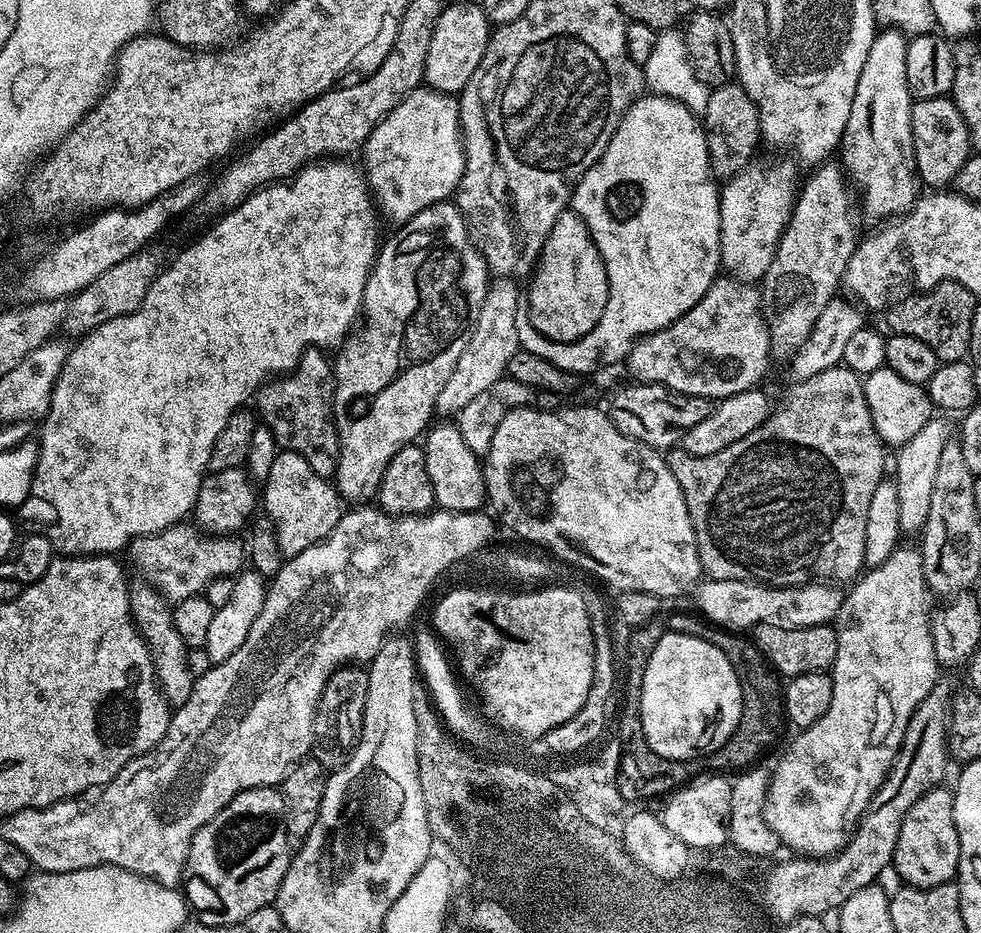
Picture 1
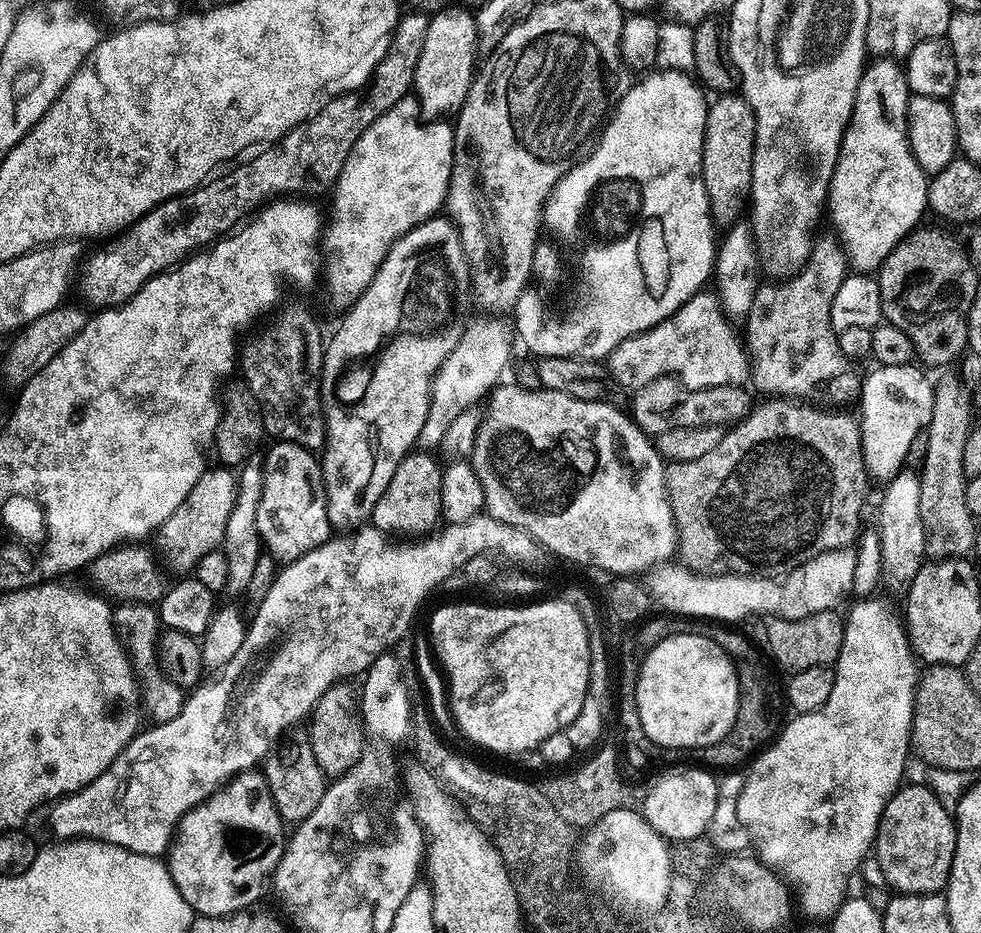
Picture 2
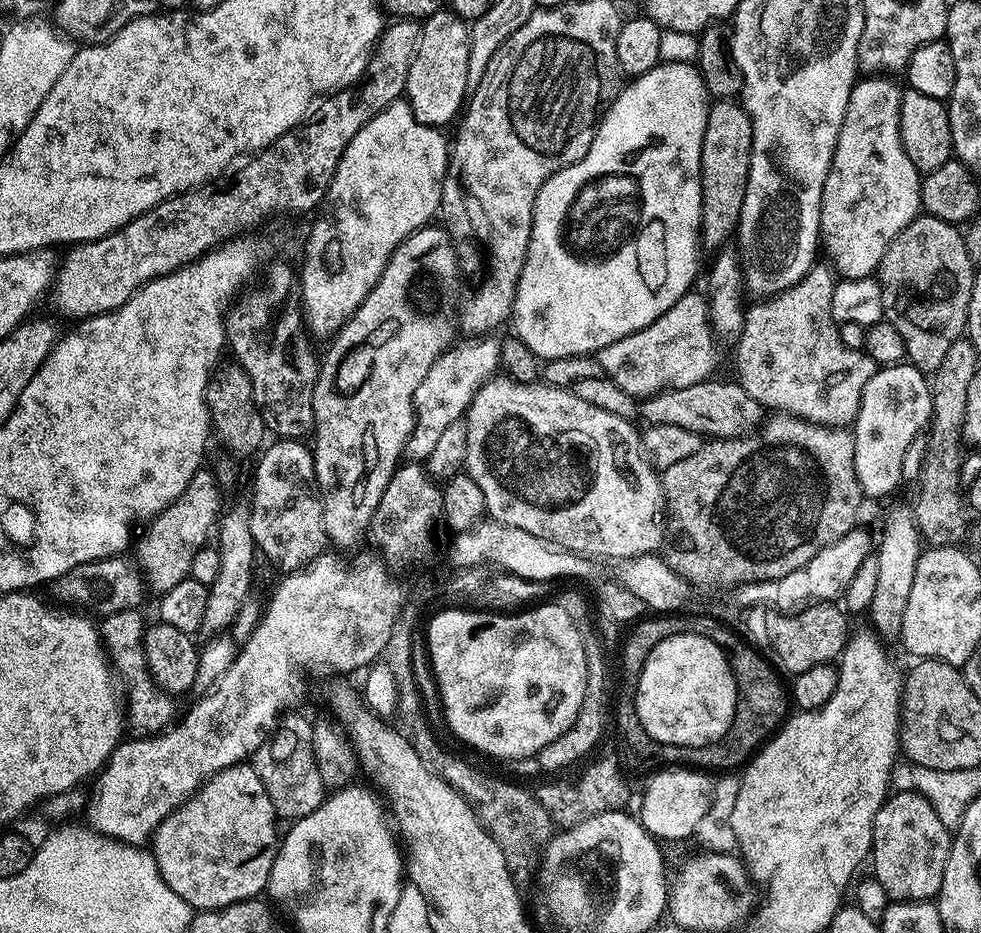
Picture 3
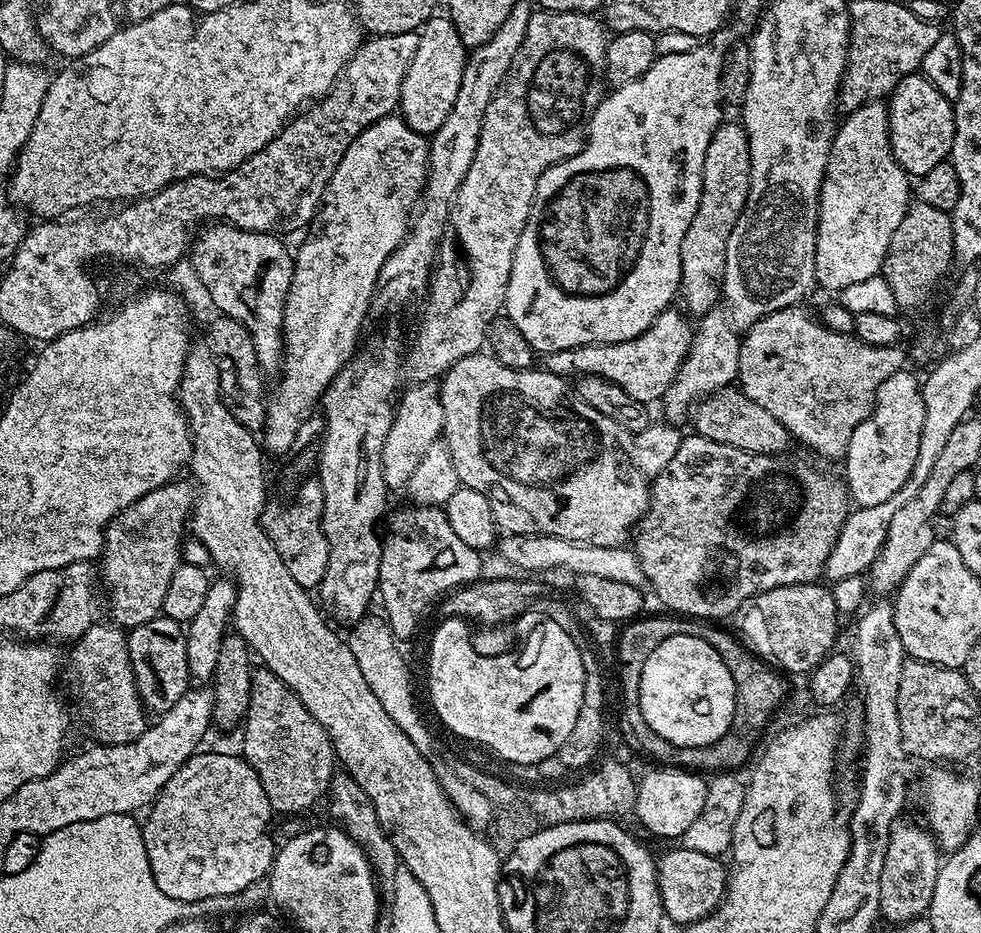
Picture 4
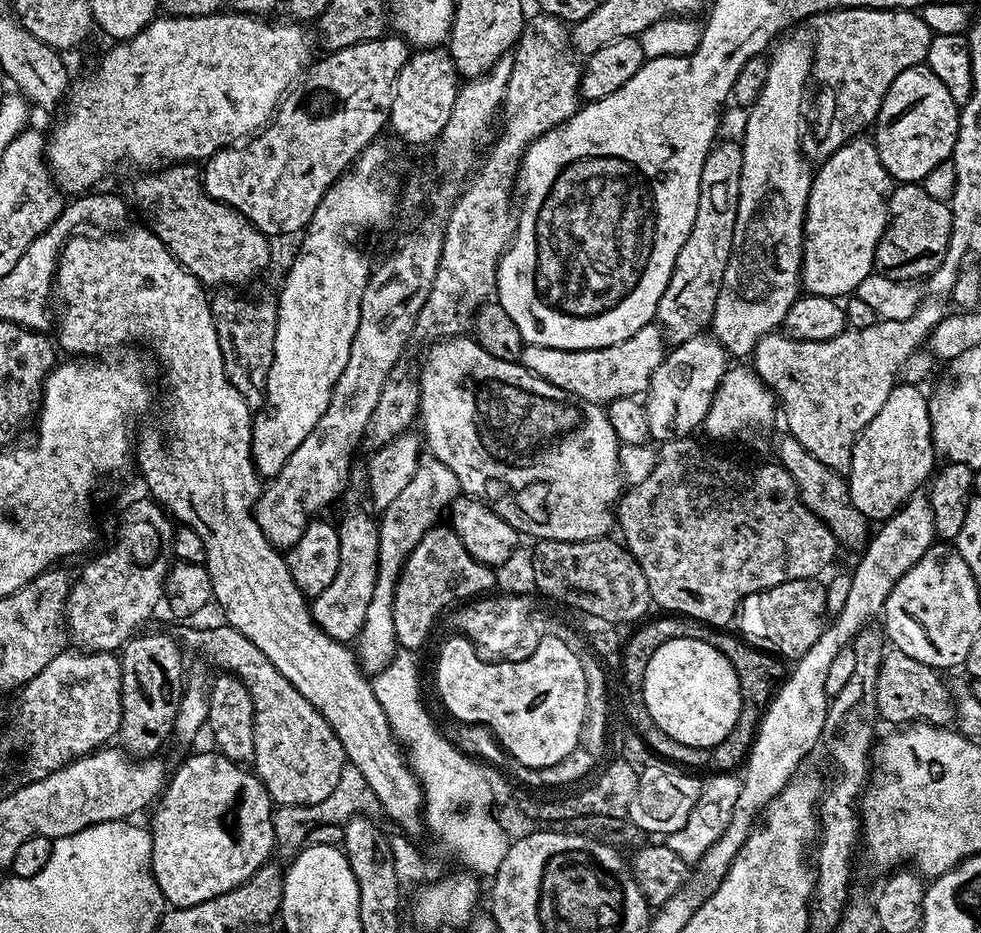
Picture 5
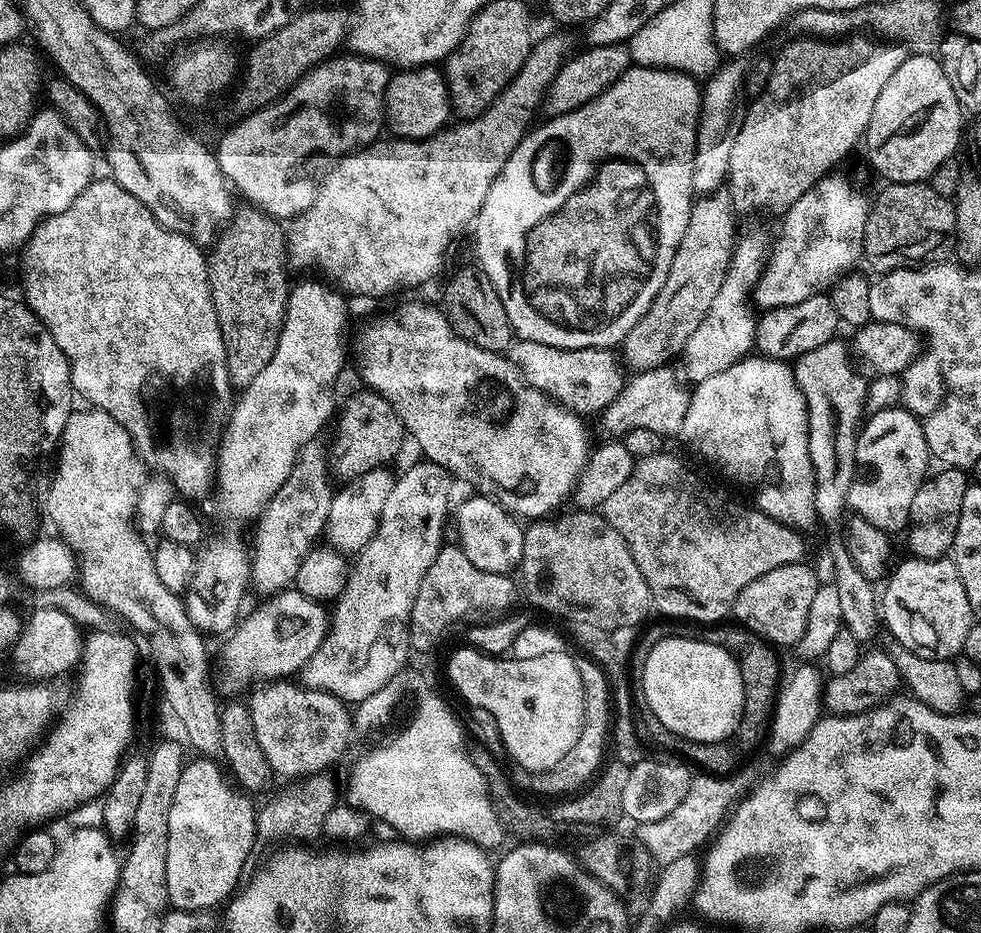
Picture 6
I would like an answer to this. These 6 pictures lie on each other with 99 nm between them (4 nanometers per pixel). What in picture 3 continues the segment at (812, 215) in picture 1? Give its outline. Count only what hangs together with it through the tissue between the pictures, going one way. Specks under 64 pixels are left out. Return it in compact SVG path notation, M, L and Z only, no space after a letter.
M817 262L792 288L756 302L744 313L744 329L734 345L738 383L761 409L777 408L780 414L825 424L828 428L844 428L855 421L866 382L876 373L878 365L861 349L846 346L840 337L838 321L832 316L832 295L836 280L831 267Z

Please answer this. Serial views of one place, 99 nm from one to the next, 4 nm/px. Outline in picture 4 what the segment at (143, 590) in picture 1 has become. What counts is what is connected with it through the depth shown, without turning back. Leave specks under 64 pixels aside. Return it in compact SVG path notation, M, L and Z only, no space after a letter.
M97 622L71 645L72 657L66 660L68 688L74 699L80 703L80 712L92 720L93 741L101 745L129 744L150 727L149 713L139 696L131 666L130 651L127 650L125 629L115 623Z

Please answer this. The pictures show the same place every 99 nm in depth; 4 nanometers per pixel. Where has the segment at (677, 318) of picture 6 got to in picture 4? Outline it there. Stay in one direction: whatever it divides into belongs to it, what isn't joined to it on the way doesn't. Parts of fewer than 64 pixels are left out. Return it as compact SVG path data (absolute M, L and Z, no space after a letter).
M721 122L710 138L710 146L706 146L698 210L682 238L678 300L684 303L683 311L689 317L704 316L721 303L726 274L726 242L730 242L730 234L744 209L751 173L750 142L743 123Z

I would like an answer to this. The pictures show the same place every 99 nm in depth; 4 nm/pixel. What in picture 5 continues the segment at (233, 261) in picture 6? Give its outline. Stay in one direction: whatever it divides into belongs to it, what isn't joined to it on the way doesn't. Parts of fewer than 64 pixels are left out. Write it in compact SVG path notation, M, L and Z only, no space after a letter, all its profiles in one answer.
M220 290L217 296L211 297L214 330L218 334L218 346L222 350L222 362L228 380L242 394L248 407L258 410L264 405L266 378L270 374L270 366L274 362L274 334L276 333L276 300L255 300L252 296L239 296L236 290Z

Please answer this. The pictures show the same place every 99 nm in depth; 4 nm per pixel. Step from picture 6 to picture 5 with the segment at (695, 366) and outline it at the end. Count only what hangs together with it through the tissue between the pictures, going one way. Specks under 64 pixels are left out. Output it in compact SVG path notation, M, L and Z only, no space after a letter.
M787 36L771 49L766 86L762 86L758 102L746 112L748 121L744 124L742 139L742 182L738 218L734 222L734 246L726 274L722 274L722 290L718 290L718 302L710 325L711 335L732 358L751 357L757 342L783 325L790 306L802 292L800 267L804 253L804 219L814 168L808 165L800 149L800 107L804 104L804 87L810 84L812 76L812 44L800 36Z

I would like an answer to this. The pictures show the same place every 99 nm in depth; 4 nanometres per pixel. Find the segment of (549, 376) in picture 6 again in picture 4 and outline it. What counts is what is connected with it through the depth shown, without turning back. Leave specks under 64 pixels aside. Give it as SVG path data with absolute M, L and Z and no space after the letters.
M672 306L665 308L642 335L630 338L626 342L587 344L549 352L543 357L543 367L555 376L565 378L600 376L603 380L622 386L622 390L626 390L626 394L631 394L633 398L638 398L638 402L655 405L655 400L656 403L663 401L670 382L674 382L692 344L694 328L689 317L683 311L675 312L674 309Z

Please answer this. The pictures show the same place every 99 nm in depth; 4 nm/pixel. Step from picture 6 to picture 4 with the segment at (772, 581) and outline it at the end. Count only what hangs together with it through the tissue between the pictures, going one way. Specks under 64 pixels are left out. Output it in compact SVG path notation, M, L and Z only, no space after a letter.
M787 584L749 598L734 616L744 643L781 673L811 673L837 647L836 631L840 628L832 589L822 585Z

